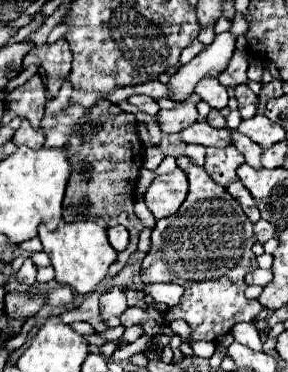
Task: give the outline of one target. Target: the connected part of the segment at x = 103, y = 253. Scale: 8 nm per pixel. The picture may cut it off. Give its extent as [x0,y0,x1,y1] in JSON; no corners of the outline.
[39,221,117,295]

